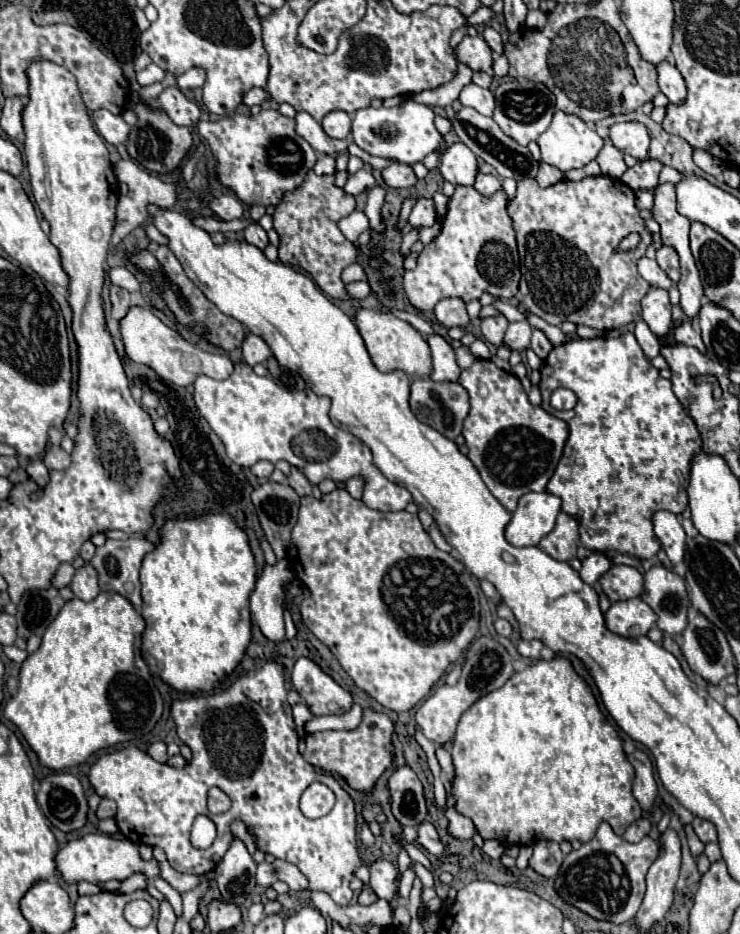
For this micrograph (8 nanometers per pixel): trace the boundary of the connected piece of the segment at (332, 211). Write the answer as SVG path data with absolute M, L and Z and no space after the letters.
M312 171L304 179L304 185L296 189L296 193L284 193L284 201L280 201L274 211L274 229L280 235L280 261L308 271L316 285L326 295L336 299L348 299L344 283L340 281L340 273L344 267L356 261L356 249L340 233L336 221L352 213L354 205L354 197L344 193L344 189L338 189L334 185L334 177L316 177Z

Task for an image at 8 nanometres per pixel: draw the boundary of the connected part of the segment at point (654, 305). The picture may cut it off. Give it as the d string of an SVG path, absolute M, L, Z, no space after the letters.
M652 285L650 291L642 297L642 319L648 323L654 335L662 337L670 331L670 325L672 325L670 309L672 305L670 305L666 289Z

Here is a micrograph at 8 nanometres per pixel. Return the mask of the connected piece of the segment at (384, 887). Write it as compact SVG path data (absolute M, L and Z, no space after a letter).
M376 859L369 869L368 866L361 865L356 870L356 877L359 877L363 883L368 883L370 878L370 887L374 889L374 893L386 901L392 899L392 895L398 891L398 871L392 863L384 861L384 859Z

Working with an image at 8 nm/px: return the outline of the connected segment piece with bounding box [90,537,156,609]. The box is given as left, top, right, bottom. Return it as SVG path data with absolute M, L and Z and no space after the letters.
M130 537L126 541L114 541L108 539L102 547L96 549L94 557L92 557L92 565L98 571L98 583L102 591L118 591L120 595L124 595L136 609L140 609L142 599L140 599L140 579L138 579L138 571L140 571L140 563L144 559L146 553L150 553L152 549L156 549L156 543L148 541L146 537Z

